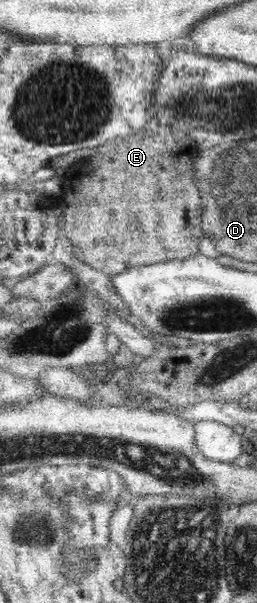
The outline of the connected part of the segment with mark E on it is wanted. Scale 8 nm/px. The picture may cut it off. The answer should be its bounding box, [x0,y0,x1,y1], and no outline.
[61,127,205,276]

